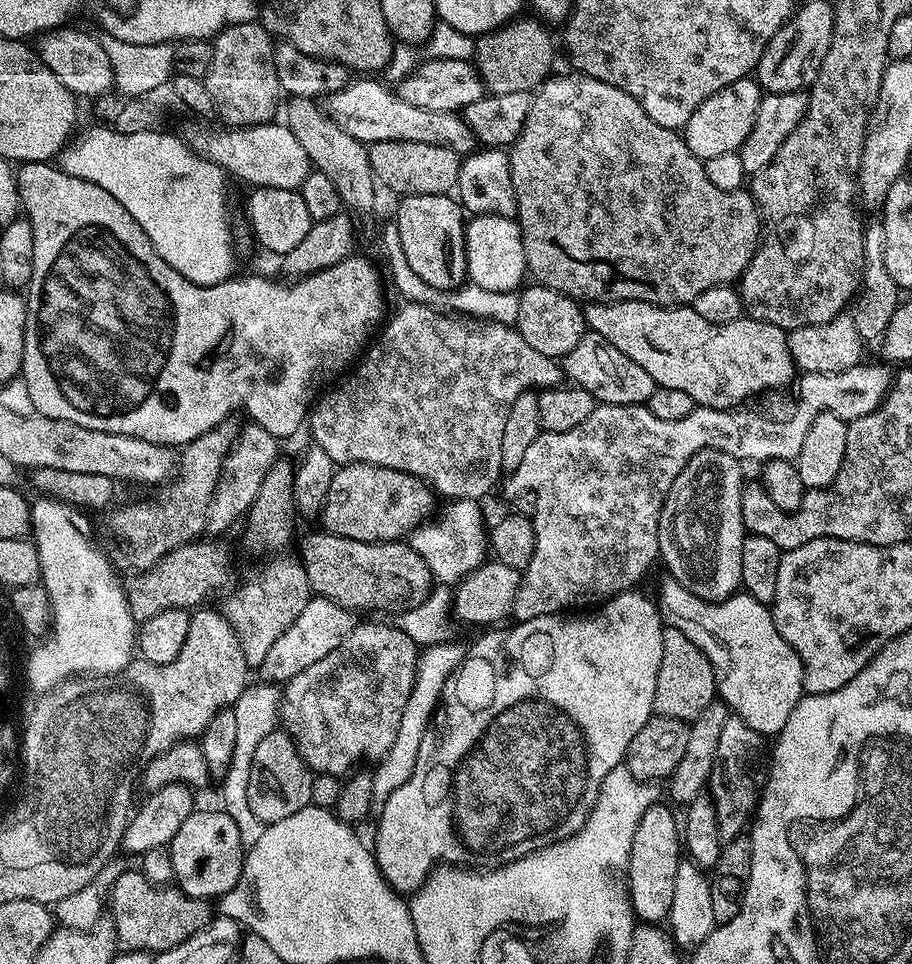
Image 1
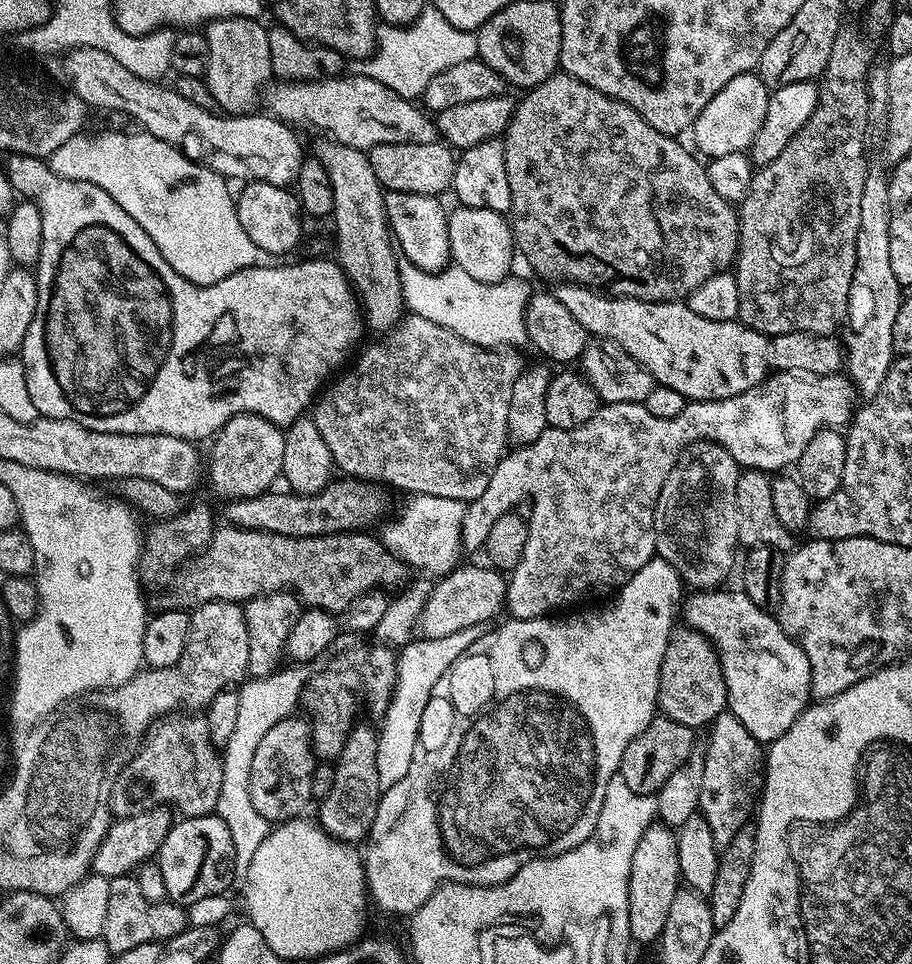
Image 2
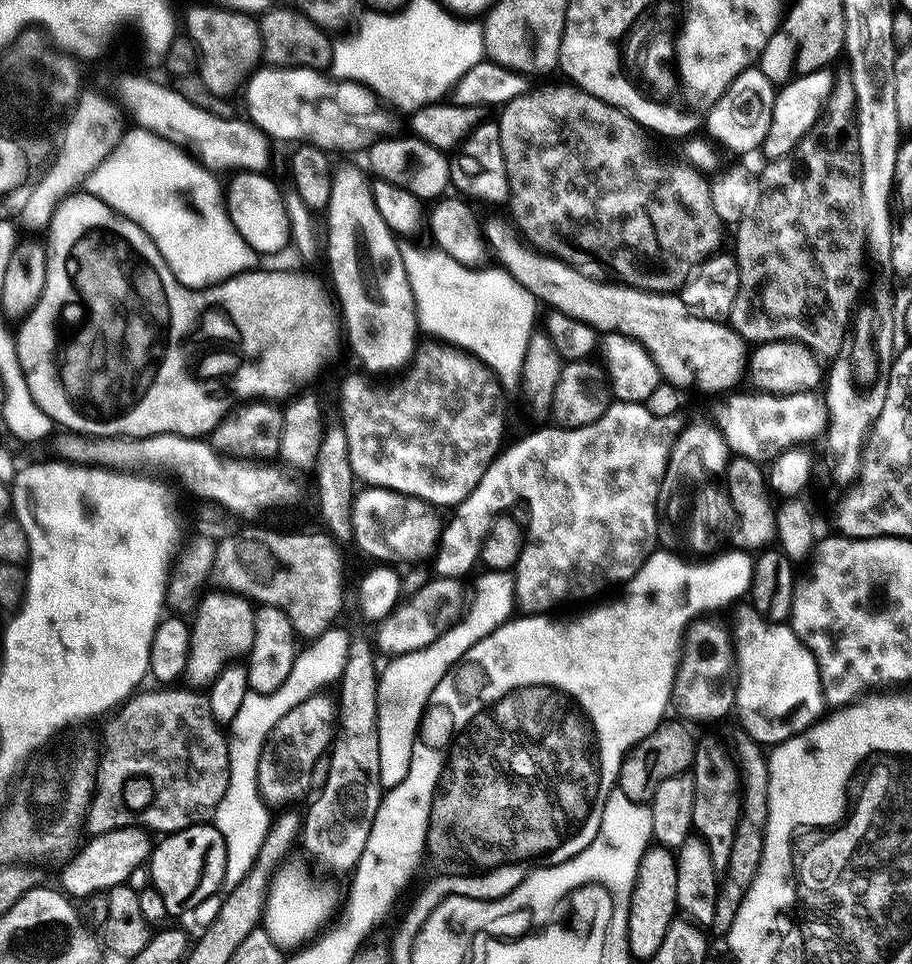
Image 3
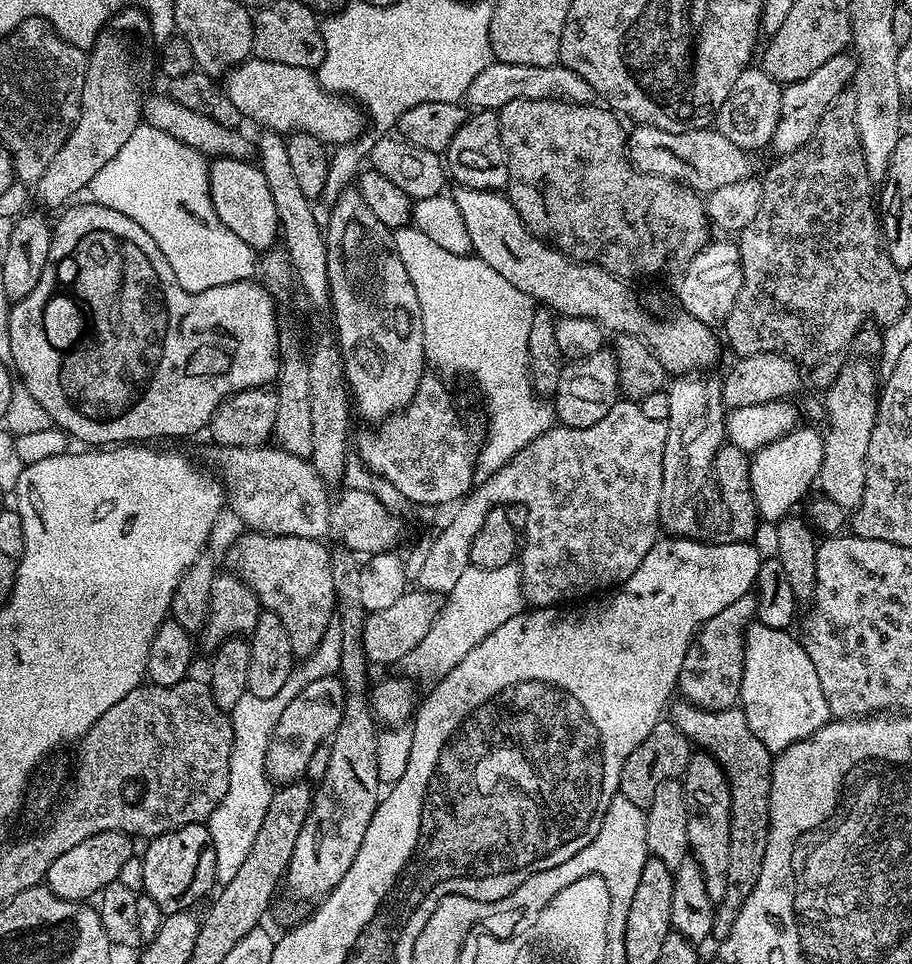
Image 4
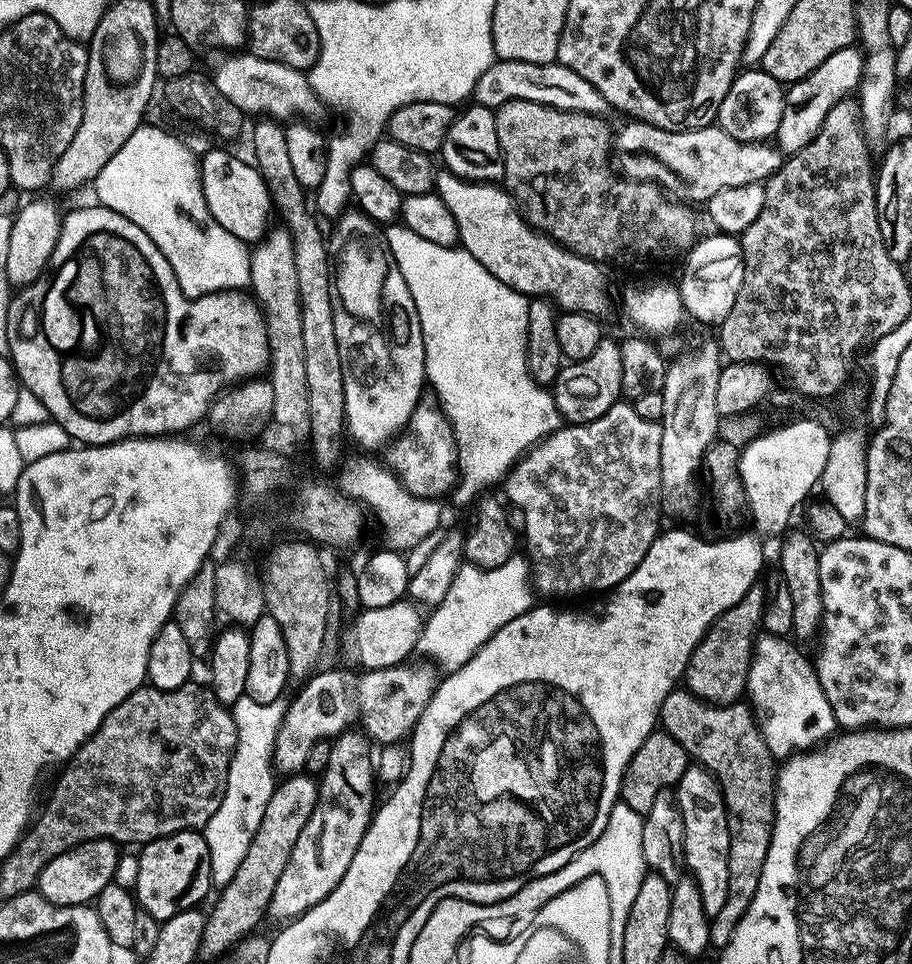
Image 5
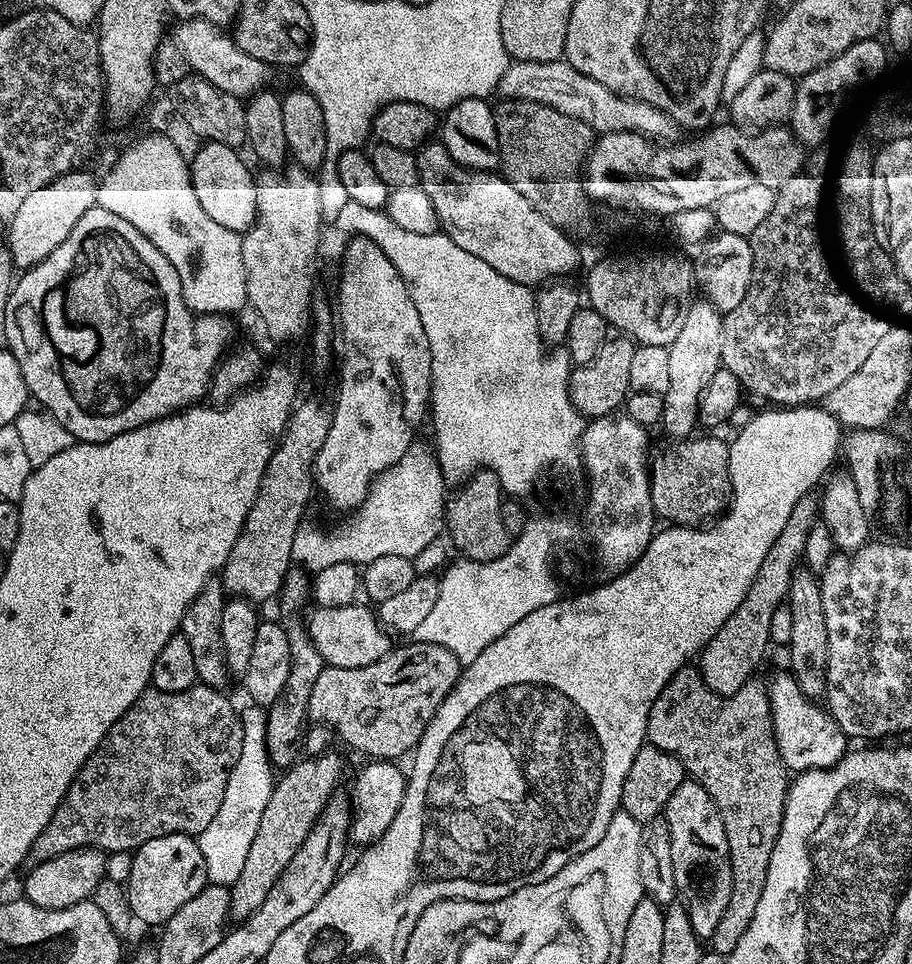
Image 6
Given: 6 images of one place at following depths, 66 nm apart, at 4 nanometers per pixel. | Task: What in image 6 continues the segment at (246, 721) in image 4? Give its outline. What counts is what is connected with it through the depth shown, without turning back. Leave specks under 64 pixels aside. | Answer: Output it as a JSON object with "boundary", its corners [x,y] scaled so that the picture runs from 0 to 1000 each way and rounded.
{"boundary":[[[274,730],[271,733],[265,734],[263,739],[265,780],[261,784],[261,790],[257,793],[257,798],[252,801],[243,835],[239,838],[234,852],[226,857],[226,861],[217,865],[218,881],[221,882],[221,888],[225,890],[229,916],[249,921],[253,920],[255,915],[261,913],[261,908],[265,907],[271,883],[279,873],[279,866],[283,863],[287,843],[292,840],[292,833],[295,831],[303,810],[292,778],[293,738],[284,731]]]}

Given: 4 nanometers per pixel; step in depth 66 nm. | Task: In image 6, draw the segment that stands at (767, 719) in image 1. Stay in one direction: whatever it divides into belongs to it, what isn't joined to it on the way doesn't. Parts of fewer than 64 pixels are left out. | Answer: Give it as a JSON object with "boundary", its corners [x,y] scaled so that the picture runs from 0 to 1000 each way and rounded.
{"boundary":[[[859,695],[859,697],[853,698],[846,706],[841,706],[840,713],[842,715],[842,727],[844,728],[844,741],[846,742],[846,760],[851,762],[851,773],[865,802],[887,801],[889,797],[913,797],[931,780],[931,763],[921,756],[911,739],[882,722],[866,696]]]}

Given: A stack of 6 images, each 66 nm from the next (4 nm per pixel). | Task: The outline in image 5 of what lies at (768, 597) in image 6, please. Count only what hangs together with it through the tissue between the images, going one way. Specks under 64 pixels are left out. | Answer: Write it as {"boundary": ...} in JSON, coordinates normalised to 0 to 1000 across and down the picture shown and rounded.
{"boundary":[[[830,604],[800,629],[776,651],[775,658],[765,666],[761,678],[750,696],[749,709],[754,717],[775,730],[805,730],[817,721],[820,713],[820,696],[827,687],[827,673],[833,642],[840,630],[840,610]]]}

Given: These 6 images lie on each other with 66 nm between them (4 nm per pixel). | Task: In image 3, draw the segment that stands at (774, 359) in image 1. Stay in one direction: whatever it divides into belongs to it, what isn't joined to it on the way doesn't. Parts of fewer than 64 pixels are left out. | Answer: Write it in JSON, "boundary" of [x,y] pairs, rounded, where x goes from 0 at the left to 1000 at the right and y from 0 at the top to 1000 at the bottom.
{"boundary":[[[556,227],[553,228],[539,228],[532,233],[531,241],[538,265],[544,265],[548,269],[545,270],[547,277],[560,284],[572,297],[577,297],[577,301],[581,301],[581,305],[587,307],[593,316],[602,315],[600,317],[602,321],[625,326],[625,330],[634,330],[634,334],[643,334],[643,338],[652,340],[655,345],[677,344],[686,346],[692,353],[698,353],[711,364],[713,371],[717,371],[717,380],[721,380],[725,391],[747,405],[764,402],[768,407],[798,409],[810,399],[807,397],[811,393],[817,393],[822,374],[822,361],[797,335],[759,327],[758,322],[741,305],[706,303],[703,299],[691,299],[688,295],[668,293],[666,289],[652,290],[651,287],[644,286],[646,284],[644,281],[628,278],[620,270],[609,270],[605,266],[589,261],[571,248],[565,235]]]}

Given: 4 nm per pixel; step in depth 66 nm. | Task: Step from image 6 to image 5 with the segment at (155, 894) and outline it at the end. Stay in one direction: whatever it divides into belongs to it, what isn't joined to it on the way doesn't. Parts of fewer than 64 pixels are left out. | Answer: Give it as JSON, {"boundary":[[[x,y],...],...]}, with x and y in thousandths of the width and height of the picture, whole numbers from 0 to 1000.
{"boundary":[[[223,862],[192,863],[157,877],[152,881],[154,893],[149,896],[147,933],[155,943],[163,946],[171,955],[191,952],[191,948],[205,942],[223,939],[228,924],[235,921],[231,909],[230,879]]]}

